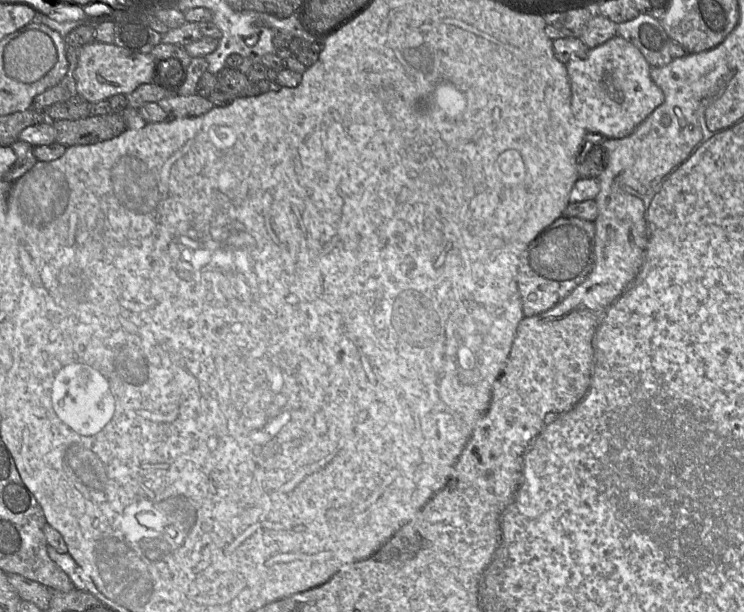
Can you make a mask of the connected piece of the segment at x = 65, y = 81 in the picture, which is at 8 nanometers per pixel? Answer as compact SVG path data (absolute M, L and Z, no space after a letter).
M67 45L68 71L65 77L56 86L37 95L32 103L32 108L45 110L49 106L66 101L77 95L75 68L78 62L78 52L81 46Z

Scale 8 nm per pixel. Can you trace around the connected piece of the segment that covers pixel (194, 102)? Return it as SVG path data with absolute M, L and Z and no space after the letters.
M197 93L192 95L170 94L157 103L173 119L201 116L214 107L208 98Z

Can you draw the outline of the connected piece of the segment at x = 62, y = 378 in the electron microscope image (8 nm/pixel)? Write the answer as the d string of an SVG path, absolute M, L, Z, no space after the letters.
M83 363L69 364L57 372L51 388L51 400L60 420L83 436L99 433L111 420L115 408L107 380Z

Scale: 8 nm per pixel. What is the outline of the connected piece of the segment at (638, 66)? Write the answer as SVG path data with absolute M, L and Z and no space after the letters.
M618 35L590 49L584 58L571 59L565 66L571 87L572 114L587 134L600 134L609 139L624 138L663 102L661 89L650 77L651 66L634 45Z

